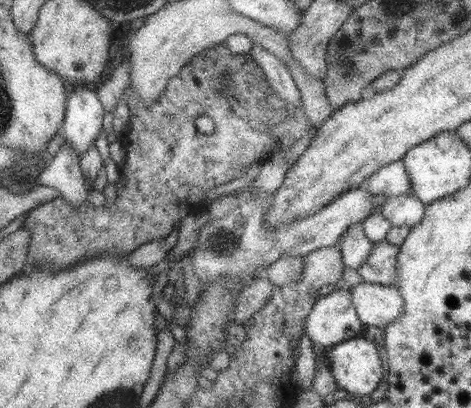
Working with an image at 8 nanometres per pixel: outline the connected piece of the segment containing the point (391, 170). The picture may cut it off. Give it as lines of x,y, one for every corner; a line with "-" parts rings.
401,160
380,166
374,174
360,184
360,187
366,187
372,195
400,196
411,192
408,174

